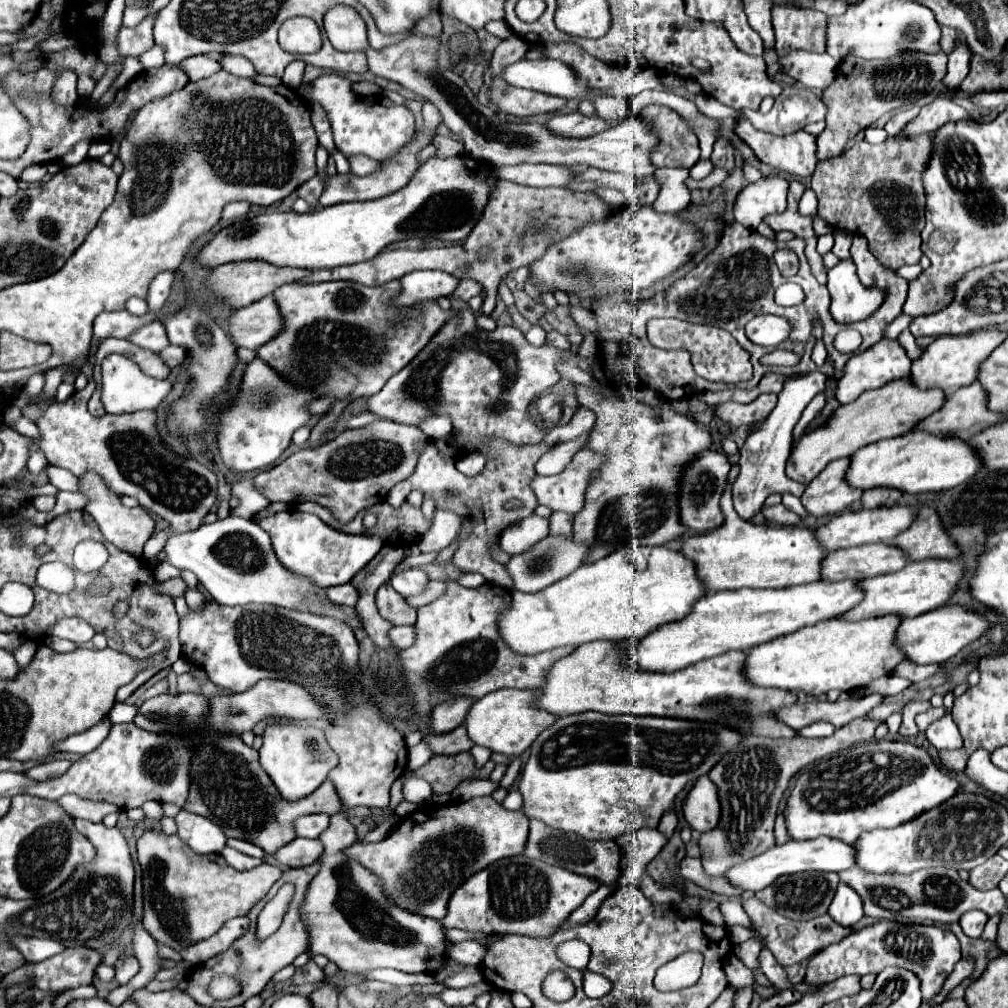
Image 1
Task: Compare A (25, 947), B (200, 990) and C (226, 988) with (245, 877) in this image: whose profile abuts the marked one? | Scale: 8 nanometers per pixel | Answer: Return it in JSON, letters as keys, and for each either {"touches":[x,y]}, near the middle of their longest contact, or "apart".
{"A":"apart","B":{"touches":[266,893]},"C":"apart"}

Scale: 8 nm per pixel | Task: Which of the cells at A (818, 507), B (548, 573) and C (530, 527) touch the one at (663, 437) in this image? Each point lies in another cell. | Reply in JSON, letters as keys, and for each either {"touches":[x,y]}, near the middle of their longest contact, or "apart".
{"A":"apart","B":{"touches":[581,545]},"C":"apart"}

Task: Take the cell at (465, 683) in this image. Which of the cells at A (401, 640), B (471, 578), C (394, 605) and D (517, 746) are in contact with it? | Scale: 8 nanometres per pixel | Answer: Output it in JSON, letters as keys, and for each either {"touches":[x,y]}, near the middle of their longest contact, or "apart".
{"A":{"touches":[414,641]},"B":{"touches":[469,588]},"C":{"touches":[416,615]},"D":{"touches":[508,687]}}

